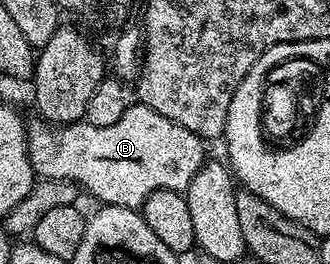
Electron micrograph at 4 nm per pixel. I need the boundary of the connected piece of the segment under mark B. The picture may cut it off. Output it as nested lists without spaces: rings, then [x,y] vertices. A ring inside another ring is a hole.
[[[141,104],[127,105],[124,116],[120,116],[116,124],[108,124],[108,128],[96,128],[96,124],[88,124],[84,120],[65,124],[37,121],[31,121],[28,126],[30,163],[35,175],[42,180],[75,183],[85,193],[87,190],[92,197],[99,198],[99,203],[107,206],[138,208],[149,194],[157,190],[185,192],[188,184],[192,184],[192,176],[196,176],[208,158],[202,147],[205,146],[203,139],[188,132],[188,128],[168,120],[168,116],[160,116],[160,112],[152,112],[152,108]]]

